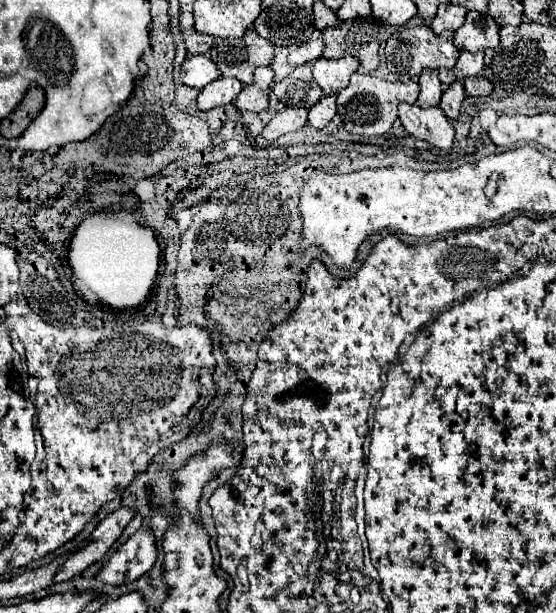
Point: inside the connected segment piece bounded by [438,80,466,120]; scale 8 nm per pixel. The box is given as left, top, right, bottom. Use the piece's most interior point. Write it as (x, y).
(453, 95)

